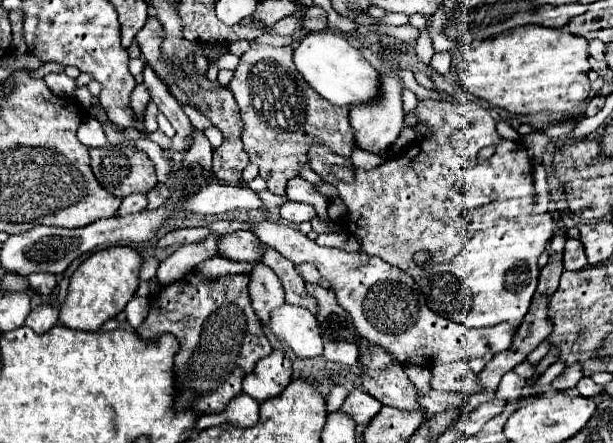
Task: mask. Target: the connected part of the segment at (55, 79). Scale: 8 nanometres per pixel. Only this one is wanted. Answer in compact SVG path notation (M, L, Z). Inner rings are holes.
M49 72L43 80L57 96L73 96L75 92L75 80L67 78L63 72Z

